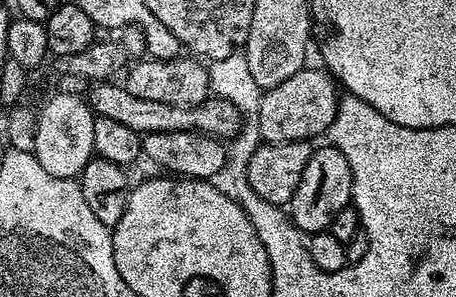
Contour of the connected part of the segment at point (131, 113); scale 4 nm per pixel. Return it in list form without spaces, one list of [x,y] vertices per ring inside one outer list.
[[[102,80],[95,85],[98,87],[94,91],[89,91],[88,101],[91,109],[97,117],[116,120],[118,123],[124,124],[127,128],[132,128],[132,132],[143,136],[152,132],[184,132],[185,130],[195,130],[197,134],[211,134],[214,138],[229,140],[244,125],[243,111],[238,110],[236,104],[232,104],[224,98],[211,96],[205,102],[200,103],[199,106],[173,106],[172,104],[160,104],[156,100],[140,100],[140,96],[132,96],[132,92],[128,92],[125,85],[118,84],[118,86],[113,86],[113,84],[113,81]]]

